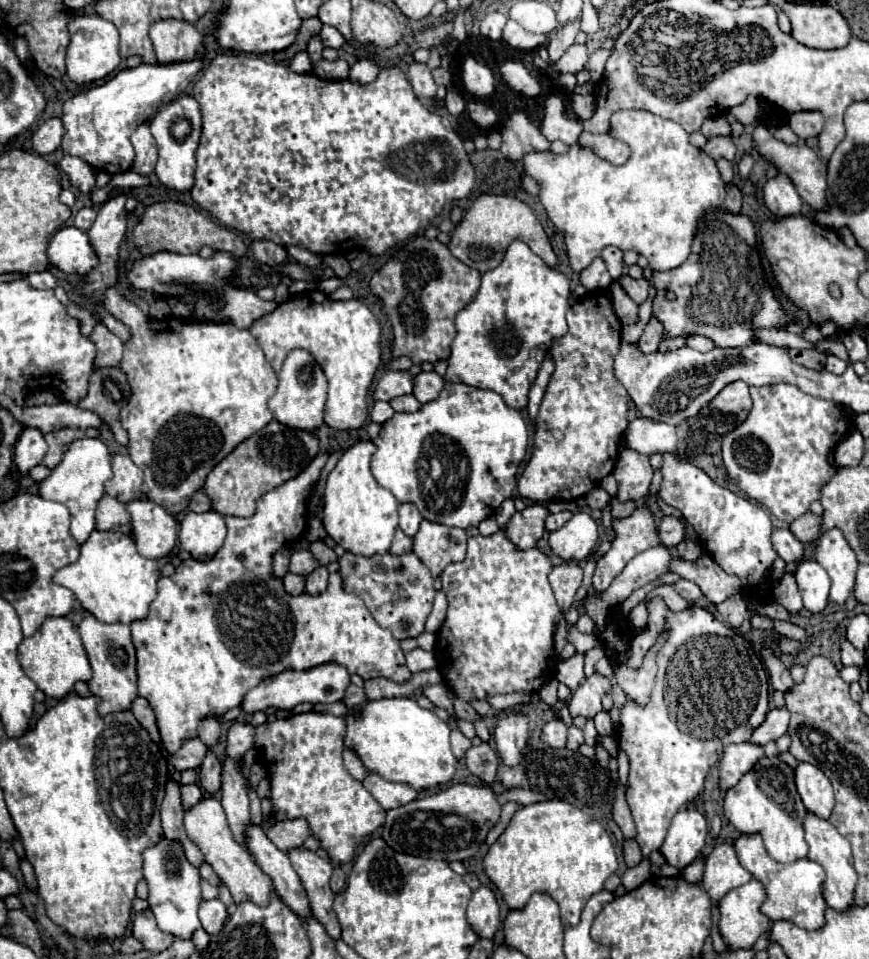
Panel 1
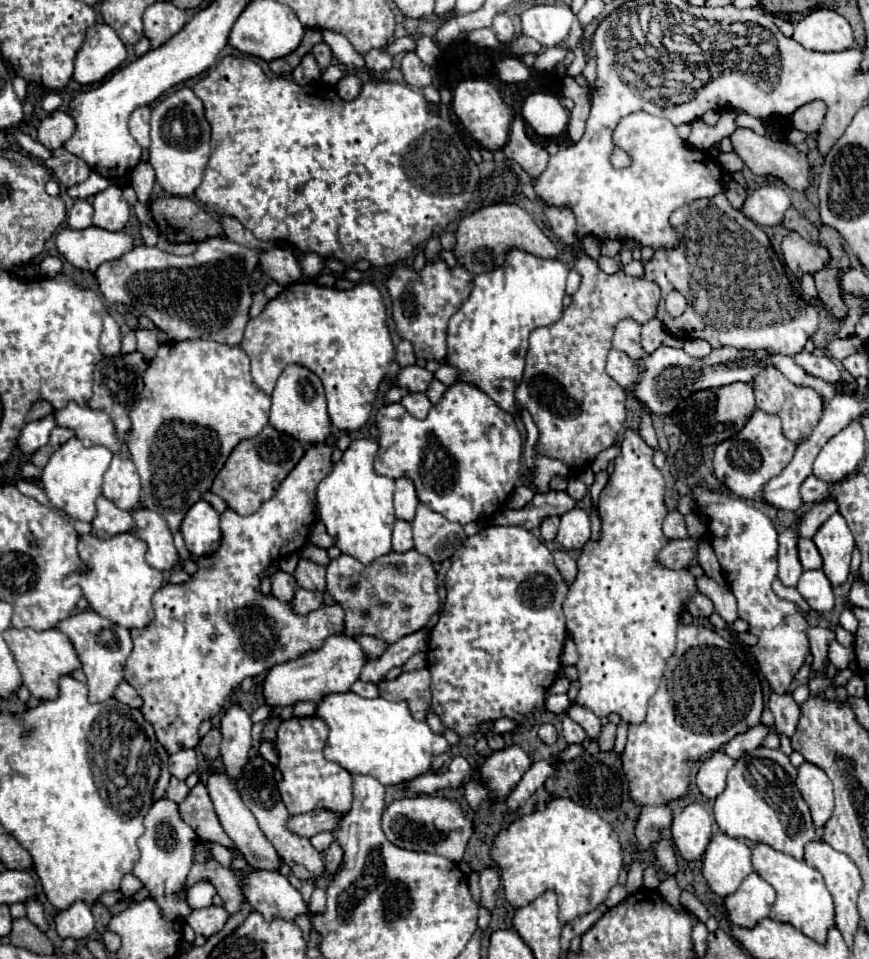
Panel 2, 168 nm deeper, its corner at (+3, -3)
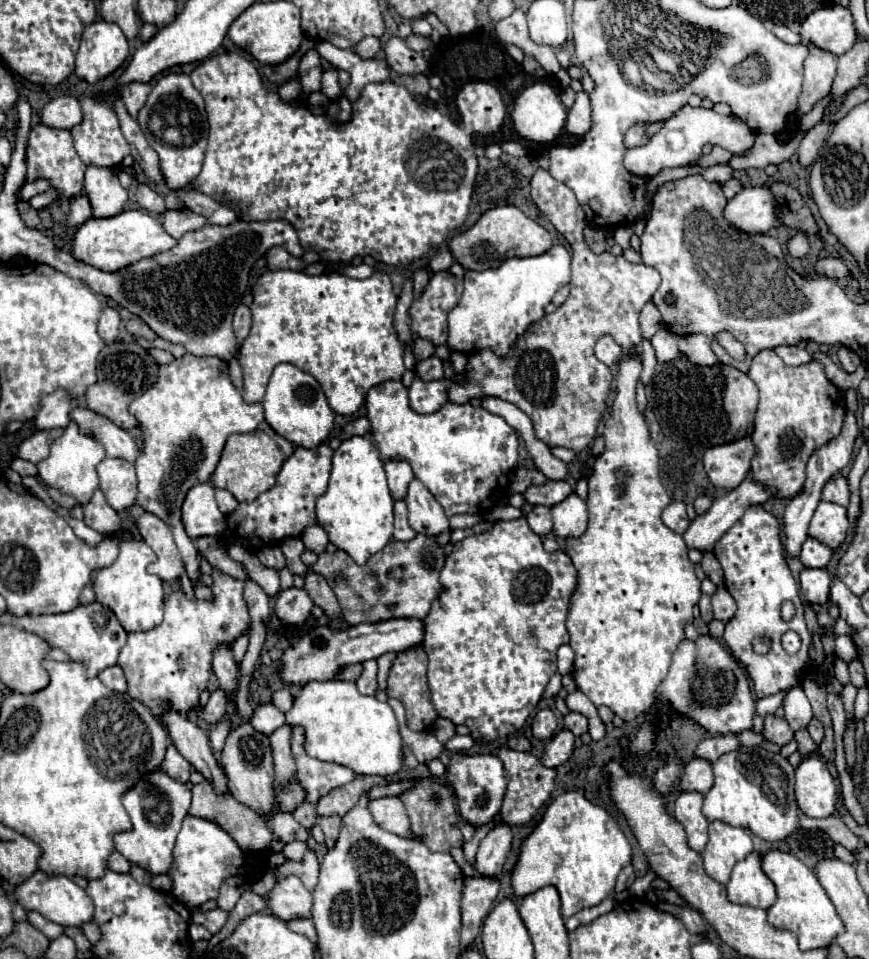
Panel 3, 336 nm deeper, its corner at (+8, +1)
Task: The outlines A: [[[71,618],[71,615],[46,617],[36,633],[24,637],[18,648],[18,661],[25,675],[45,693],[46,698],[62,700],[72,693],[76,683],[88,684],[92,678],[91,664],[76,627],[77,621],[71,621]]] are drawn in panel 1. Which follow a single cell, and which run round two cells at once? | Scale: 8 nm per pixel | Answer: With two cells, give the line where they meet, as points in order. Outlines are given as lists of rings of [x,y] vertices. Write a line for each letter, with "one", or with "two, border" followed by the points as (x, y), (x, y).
A: one

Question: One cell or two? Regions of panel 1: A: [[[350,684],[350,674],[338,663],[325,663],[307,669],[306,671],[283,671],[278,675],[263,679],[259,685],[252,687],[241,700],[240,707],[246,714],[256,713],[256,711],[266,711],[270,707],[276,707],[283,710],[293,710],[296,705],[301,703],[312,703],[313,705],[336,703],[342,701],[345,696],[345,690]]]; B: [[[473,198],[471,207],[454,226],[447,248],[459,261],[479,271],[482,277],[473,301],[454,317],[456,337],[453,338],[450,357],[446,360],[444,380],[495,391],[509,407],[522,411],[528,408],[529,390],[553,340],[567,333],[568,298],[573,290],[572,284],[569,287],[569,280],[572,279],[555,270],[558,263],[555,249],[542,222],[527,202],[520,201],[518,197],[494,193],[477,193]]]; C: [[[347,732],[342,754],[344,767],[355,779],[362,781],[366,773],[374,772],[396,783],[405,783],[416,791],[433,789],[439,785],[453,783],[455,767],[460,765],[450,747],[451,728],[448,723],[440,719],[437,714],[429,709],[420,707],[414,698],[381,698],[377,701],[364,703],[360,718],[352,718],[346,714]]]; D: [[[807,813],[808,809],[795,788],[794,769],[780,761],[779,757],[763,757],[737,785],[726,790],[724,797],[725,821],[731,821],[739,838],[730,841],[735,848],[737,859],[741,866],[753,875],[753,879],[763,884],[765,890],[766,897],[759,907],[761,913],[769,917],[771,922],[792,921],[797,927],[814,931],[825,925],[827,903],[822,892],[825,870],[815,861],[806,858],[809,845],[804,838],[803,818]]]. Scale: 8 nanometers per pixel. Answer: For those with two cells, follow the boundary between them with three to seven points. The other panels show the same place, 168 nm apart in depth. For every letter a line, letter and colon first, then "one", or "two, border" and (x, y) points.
A: one
B: two, border (553, 268), (522, 240), (516, 239), (505, 250), (498, 264), (482, 274)
C: two, border (345, 745), (356, 754), (368, 771)
D: two, border (737, 833), (756, 832), (761, 837), (766, 852), (778, 862), (788, 863), (805, 858)

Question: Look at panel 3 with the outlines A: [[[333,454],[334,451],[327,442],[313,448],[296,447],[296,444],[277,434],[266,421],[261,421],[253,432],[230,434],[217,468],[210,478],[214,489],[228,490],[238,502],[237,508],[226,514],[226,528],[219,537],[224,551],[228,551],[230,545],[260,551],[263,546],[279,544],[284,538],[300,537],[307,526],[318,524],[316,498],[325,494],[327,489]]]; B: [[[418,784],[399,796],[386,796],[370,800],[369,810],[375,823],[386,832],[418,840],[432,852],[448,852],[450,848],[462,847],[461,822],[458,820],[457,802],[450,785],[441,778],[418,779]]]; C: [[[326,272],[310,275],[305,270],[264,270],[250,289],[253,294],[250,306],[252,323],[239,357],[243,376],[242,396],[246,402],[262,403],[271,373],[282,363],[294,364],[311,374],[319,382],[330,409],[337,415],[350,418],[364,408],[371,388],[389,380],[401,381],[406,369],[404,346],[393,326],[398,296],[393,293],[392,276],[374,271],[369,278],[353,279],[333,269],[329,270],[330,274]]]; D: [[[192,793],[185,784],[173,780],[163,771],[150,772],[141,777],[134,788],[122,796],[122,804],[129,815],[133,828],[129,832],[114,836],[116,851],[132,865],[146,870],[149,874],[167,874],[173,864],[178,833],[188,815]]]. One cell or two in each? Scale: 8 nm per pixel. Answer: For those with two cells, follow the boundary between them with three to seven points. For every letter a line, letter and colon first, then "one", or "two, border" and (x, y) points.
A: two, border (295, 446), (292, 454), (280, 467), (272, 486), (251, 501), (240, 501), (238, 503)
B: two, border (399, 796), (408, 813), (410, 828), (420, 838)
C: one
D: one

